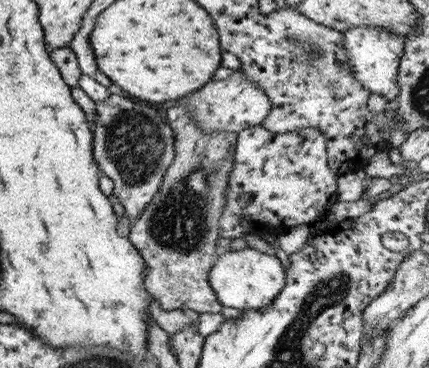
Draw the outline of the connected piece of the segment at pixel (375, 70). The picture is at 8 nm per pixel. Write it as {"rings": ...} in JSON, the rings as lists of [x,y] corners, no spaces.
{"rings":[[[368,25],[356,27],[343,34],[346,54],[350,60],[350,70],[358,84],[370,90],[371,95],[382,94],[385,99],[394,99],[398,96],[398,84],[396,83],[398,68],[404,55],[405,41],[397,34],[386,29]]]}

